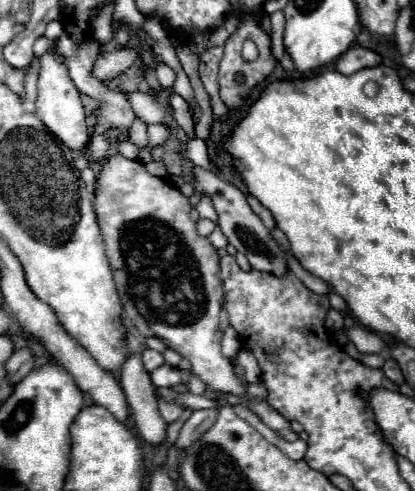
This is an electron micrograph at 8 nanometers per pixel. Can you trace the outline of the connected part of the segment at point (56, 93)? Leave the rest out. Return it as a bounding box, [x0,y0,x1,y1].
[35,50,89,152]

